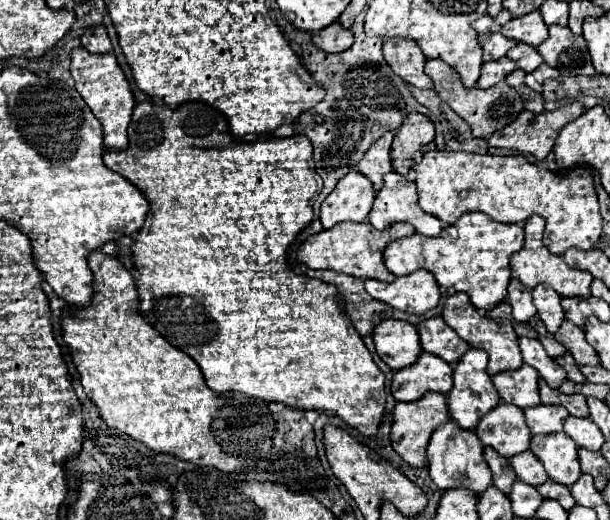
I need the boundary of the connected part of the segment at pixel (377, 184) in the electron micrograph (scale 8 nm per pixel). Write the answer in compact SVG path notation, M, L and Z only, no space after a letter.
M391 133L383 135L375 145L371 145L365 157L357 163L357 171L361 171L373 183L375 191L383 187L383 175L393 169L391 167L391 143L393 143L393 135Z

